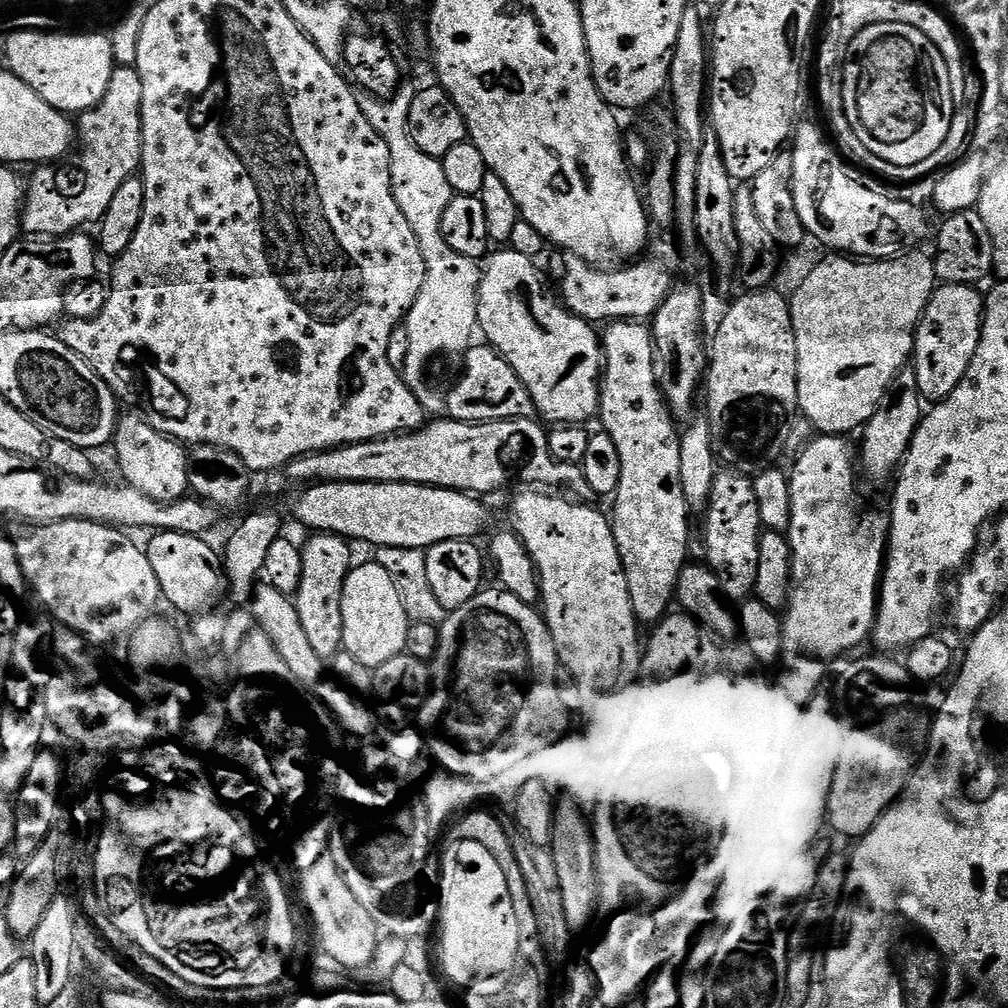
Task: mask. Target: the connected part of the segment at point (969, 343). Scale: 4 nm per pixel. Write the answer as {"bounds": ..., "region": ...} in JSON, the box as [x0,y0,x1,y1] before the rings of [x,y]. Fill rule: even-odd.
{"bounds":[910,284,985,402],"region":[[[940,284],[928,300],[920,324],[916,327],[916,346],[910,366],[918,378],[918,390],[928,402],[939,402],[962,382],[984,325],[985,297],[981,289],[970,284]]]}

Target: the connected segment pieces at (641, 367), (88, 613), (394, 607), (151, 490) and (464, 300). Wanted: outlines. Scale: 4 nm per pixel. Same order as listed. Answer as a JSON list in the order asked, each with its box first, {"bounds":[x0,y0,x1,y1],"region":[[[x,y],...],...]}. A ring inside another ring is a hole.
[{"bounds":[598,320,690,626],"region":[[[617,320],[609,323],[605,332],[602,332],[602,347],[604,349],[604,370],[600,382],[600,411],[598,420],[601,420],[603,431],[607,432],[610,438],[614,438],[614,446],[618,446],[618,458],[622,458],[622,478],[618,482],[618,490],[614,497],[612,512],[610,511],[610,519],[612,521],[612,533],[614,534],[614,542],[618,546],[618,554],[622,558],[622,566],[626,574],[626,586],[630,590],[630,602],[632,609],[636,615],[637,621],[641,625],[655,626],[669,615],[671,604],[674,604],[676,587],[680,581],[682,570],[689,563],[688,557],[688,516],[690,517],[690,509],[686,502],[686,494],[682,494],[682,473],[680,457],[680,438],[681,433],[676,432],[677,421],[674,419],[674,413],[668,407],[668,402],[664,398],[663,391],[660,387],[658,379],[658,361],[656,359],[656,350],[652,339],[652,330],[647,323],[637,322],[635,320]]]},{"bounds":[14,520,162,645],"region":[[[59,520],[53,524],[34,524],[29,523],[27,526],[21,527],[17,536],[14,536],[16,546],[16,557],[20,563],[20,569],[24,575],[27,587],[36,591],[36,596],[49,608],[51,619],[59,622],[63,627],[70,628],[83,636],[89,645],[96,644],[112,644],[115,640],[123,641],[125,637],[134,631],[142,621],[149,619],[153,615],[152,612],[159,604],[162,604],[160,595],[160,587],[158,586],[158,574],[154,574],[154,566],[150,566],[150,558],[147,551],[143,547],[140,548],[131,540],[127,531],[121,530],[115,526],[106,524],[96,524],[93,520]]]},{"bounds":[342,562,410,670],"region":[[[375,562],[357,563],[349,572],[342,590],[343,651],[350,653],[362,666],[375,670],[390,658],[405,655],[406,634],[410,621],[398,598],[398,589],[390,574]]]},{"bounds":[114,416,189,504],"region":[[[128,416],[119,421],[116,425],[116,435],[114,437],[114,445],[116,444],[116,464],[120,467],[120,472],[124,475],[123,483],[127,487],[138,490],[142,494],[146,494],[146,498],[150,498],[159,504],[173,504],[179,500],[185,499],[189,495],[188,487],[188,452],[185,445],[175,441],[171,436],[164,436],[158,430],[154,430],[154,426],[148,424],[147,419],[136,416]]]},{"bounds":[359,82,482,414],"region":[[[404,82],[388,100],[364,94],[359,97],[359,101],[362,114],[366,114],[366,122],[378,130],[390,150],[390,178],[394,198],[418,238],[422,258],[428,261],[424,285],[406,317],[409,353],[406,354],[402,375],[425,413],[440,414],[446,408],[445,397],[441,393],[439,396],[424,381],[424,371],[435,356],[444,356],[447,352],[463,353],[473,343],[472,331],[475,333],[478,328],[476,292],[480,288],[482,268],[477,261],[458,254],[458,250],[450,250],[450,246],[446,246],[446,238],[442,238],[442,214],[446,214],[446,206],[450,206],[454,193],[450,182],[446,182],[443,163],[435,156],[422,154],[422,150],[418,150],[410,138],[410,102],[414,102],[416,94],[417,89]]]}]

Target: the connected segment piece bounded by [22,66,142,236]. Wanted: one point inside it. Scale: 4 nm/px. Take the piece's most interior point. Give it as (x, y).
(59, 201)

